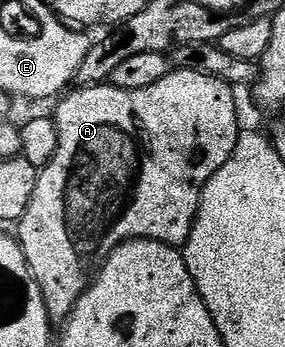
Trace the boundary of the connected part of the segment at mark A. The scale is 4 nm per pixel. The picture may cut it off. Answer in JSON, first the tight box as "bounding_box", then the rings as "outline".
{"bounding_box":[18,68,242,322],"outline":[[[173,68],[166,75],[166,79],[158,79],[154,87],[146,87],[142,91],[122,91],[107,83],[86,85],[65,92],[55,102],[57,105],[54,120],[58,129],[58,151],[54,151],[54,159],[50,159],[50,163],[39,170],[34,187],[34,199],[30,199],[30,207],[26,207],[26,215],[18,222],[20,228],[18,240],[26,255],[26,263],[40,285],[49,322],[67,322],[68,316],[72,314],[72,308],[78,303],[80,296],[87,291],[90,274],[97,268],[102,255],[113,253],[124,242],[161,241],[163,245],[180,247],[187,241],[192,225],[196,222],[196,212],[200,209],[200,194],[204,191],[204,185],[220,170],[222,163],[230,159],[242,132],[240,117],[236,114],[236,97],[232,93],[235,93],[233,86],[218,80],[217,77],[202,75],[198,71]]]}

